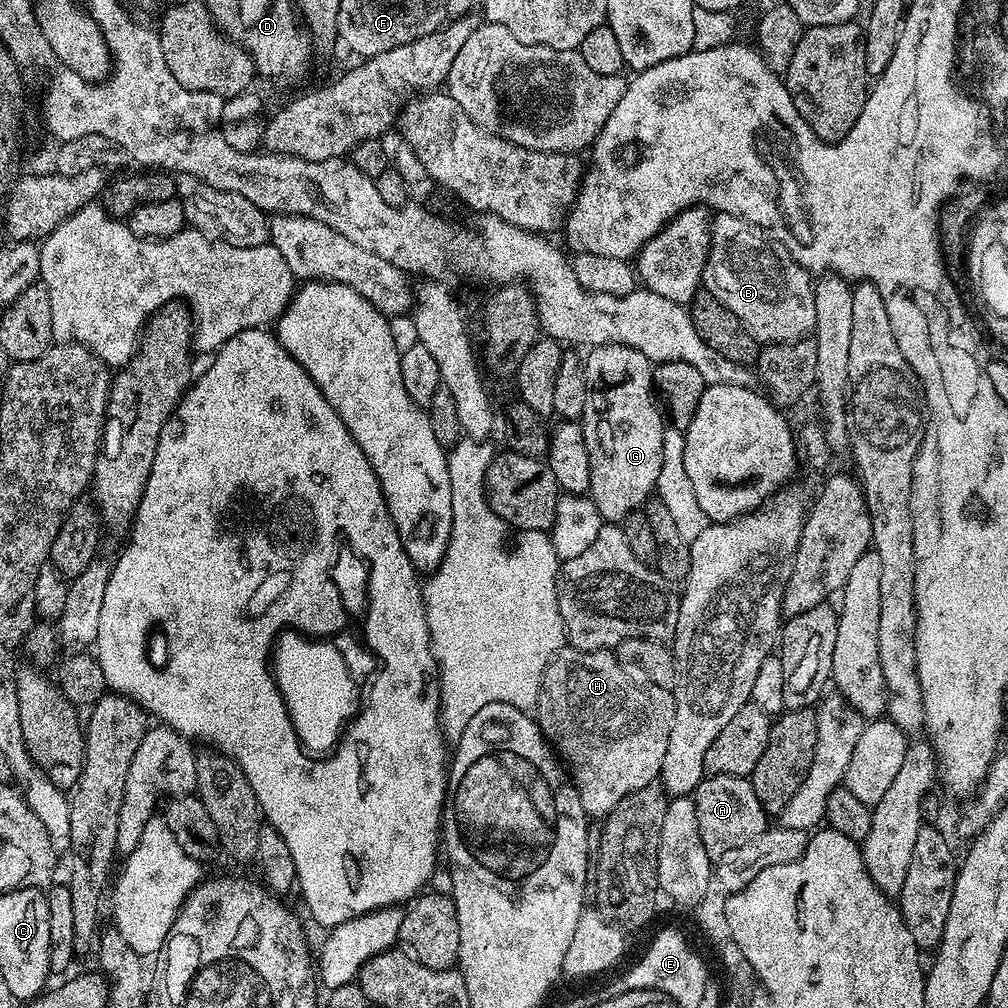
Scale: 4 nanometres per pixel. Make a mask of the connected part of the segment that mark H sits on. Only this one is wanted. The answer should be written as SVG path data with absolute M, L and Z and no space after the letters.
M568 646L552 657L551 662L548 664L548 669L544 672L544 677L540 683L540 693L536 699L534 719L538 727L540 727L540 732L545 740L552 745L557 757L567 765L566 771L572 781L572 785L576 788L576 793L582 802L584 811L588 813L589 817L603 818L614 810L614 806L618 806L618 802L622 802L622 798L626 798L634 790L642 790L642 786L657 783L662 770L662 758L666 758L666 746L670 742L670 726L674 726L675 709L676 698L669 689L645 686L643 683L637 682L616 660L615 651L583 652Z

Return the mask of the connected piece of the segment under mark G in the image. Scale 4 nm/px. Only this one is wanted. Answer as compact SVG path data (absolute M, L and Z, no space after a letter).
M598 344L591 349L588 361L582 364L586 378L586 406L582 427L586 450L590 454L590 486L588 492L604 522L622 522L631 512L638 512L648 503L656 490L658 470L662 470L662 438L665 417L658 407L652 387L652 361L630 346Z

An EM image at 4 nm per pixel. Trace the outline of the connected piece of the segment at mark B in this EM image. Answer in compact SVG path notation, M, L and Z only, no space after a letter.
M716 212L712 216L712 237L708 247L708 261L704 267L703 291L709 292L730 314L734 314L756 339L757 345L790 344L793 340L811 337L816 331L814 322L814 276L802 267L791 254L769 236L763 228L746 218Z

